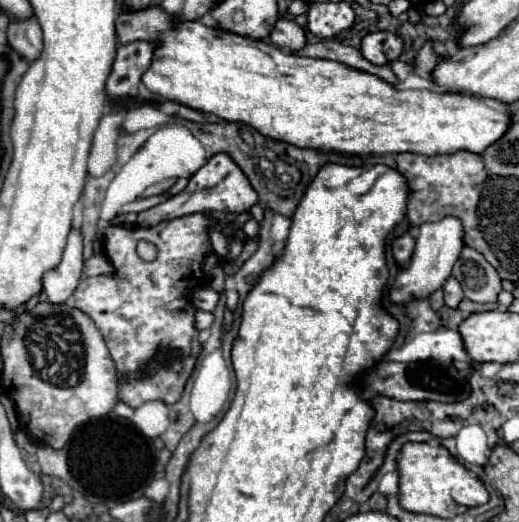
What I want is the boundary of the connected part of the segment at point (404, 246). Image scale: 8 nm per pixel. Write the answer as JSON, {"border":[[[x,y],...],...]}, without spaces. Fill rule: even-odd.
{"border":[[[402,234],[402,236],[398,236],[398,238],[392,240],[392,256],[394,256],[394,260],[396,260],[400,266],[402,266],[402,262],[404,262],[404,264],[410,262],[412,252],[414,252],[414,238],[412,238],[412,236]]]}

